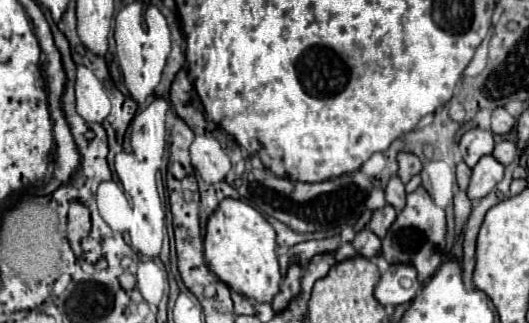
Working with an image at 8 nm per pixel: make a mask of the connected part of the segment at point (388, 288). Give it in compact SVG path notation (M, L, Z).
M391 264L389 270L381 276L375 286L375 298L387 306L399 306L411 302L419 292L421 284L417 280L417 272L411 264Z

